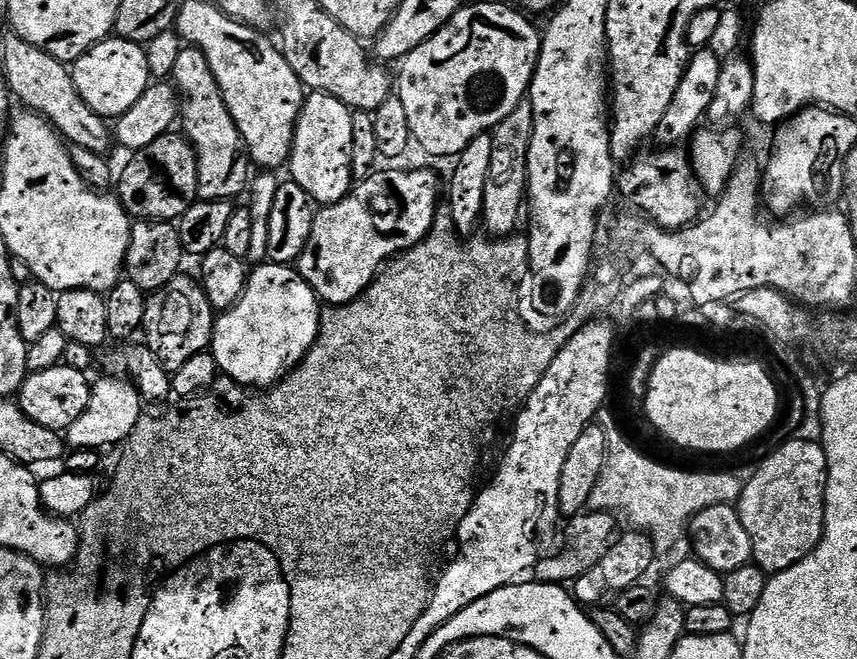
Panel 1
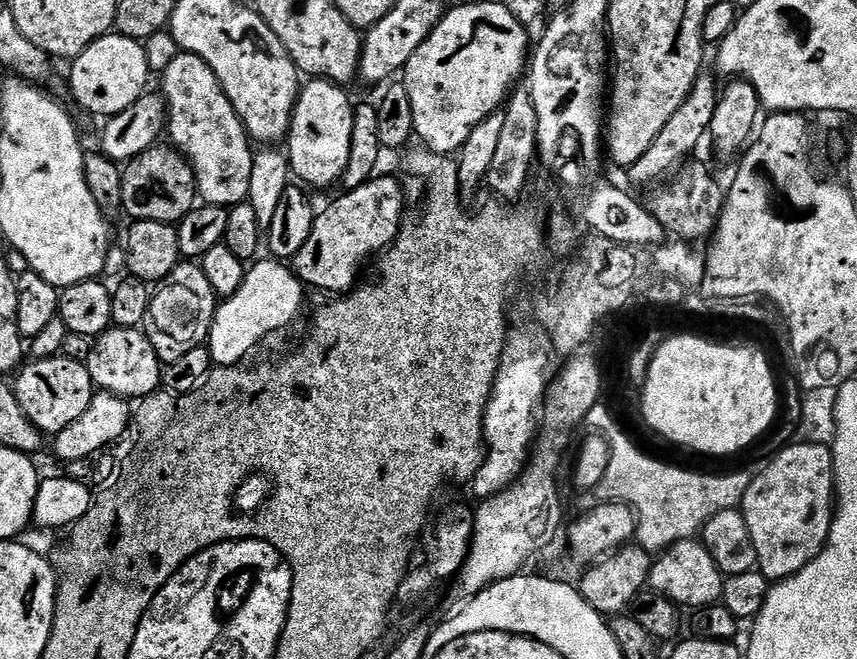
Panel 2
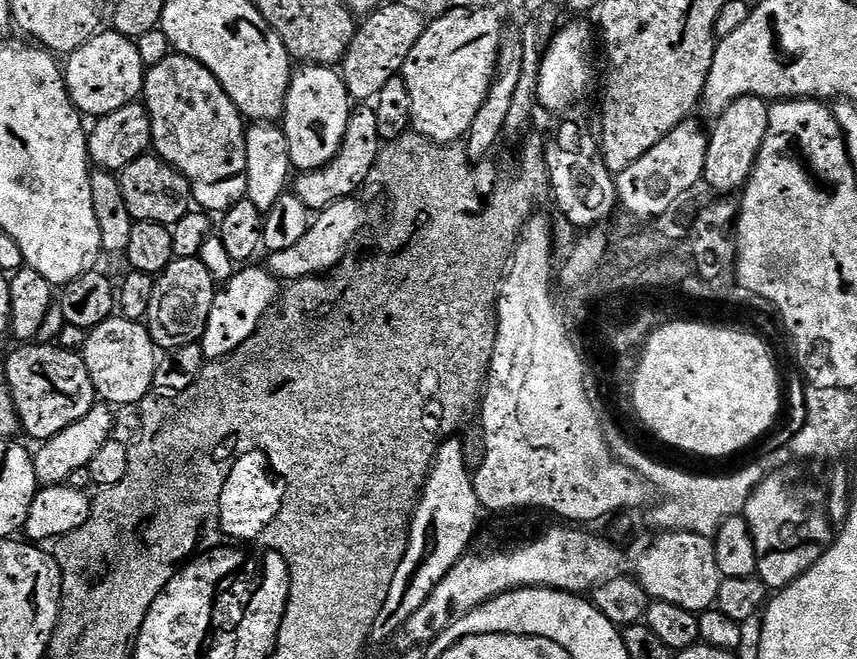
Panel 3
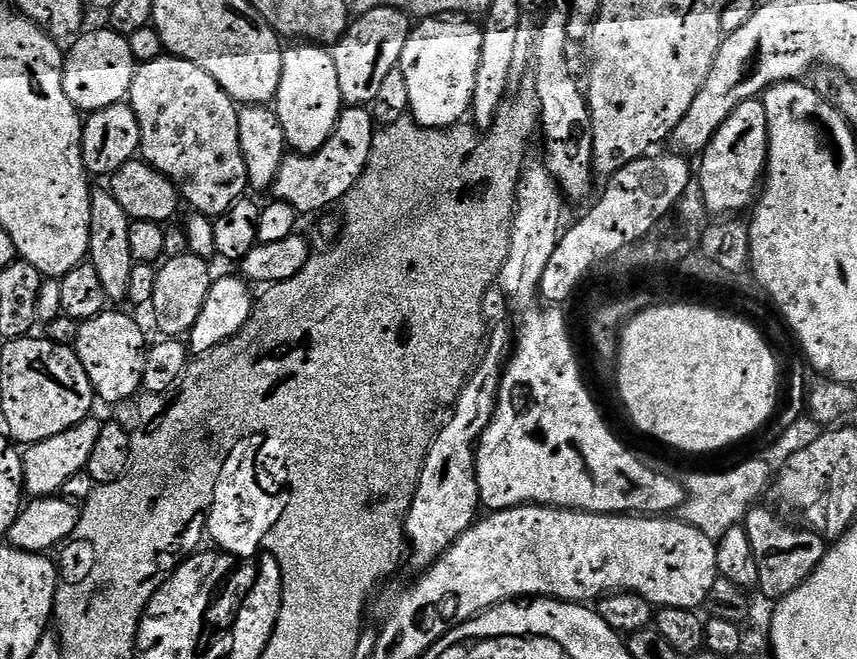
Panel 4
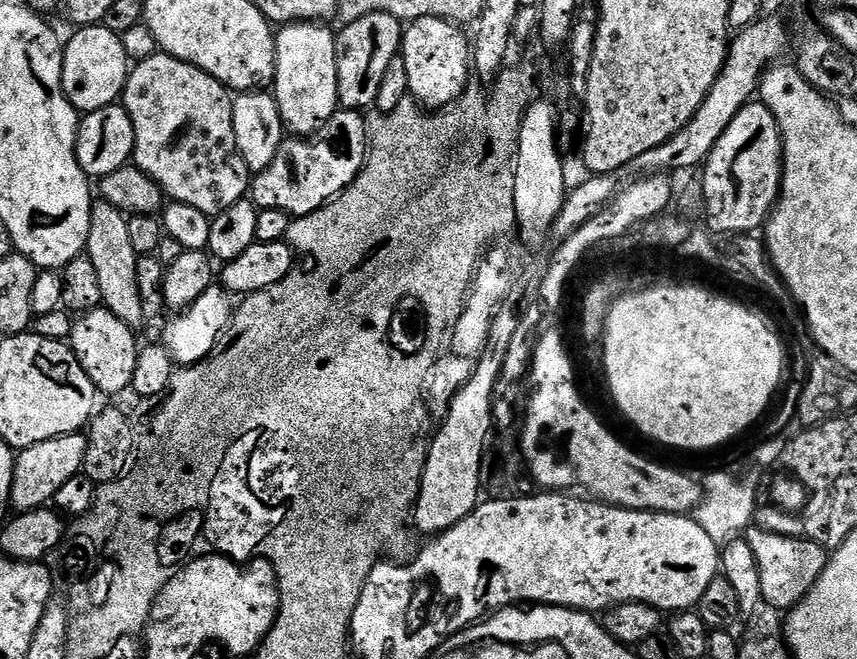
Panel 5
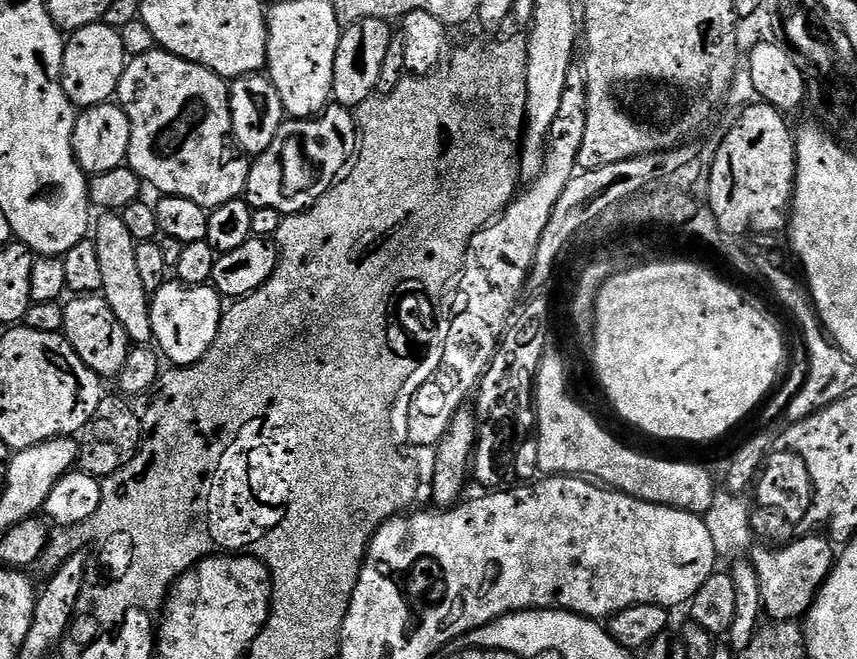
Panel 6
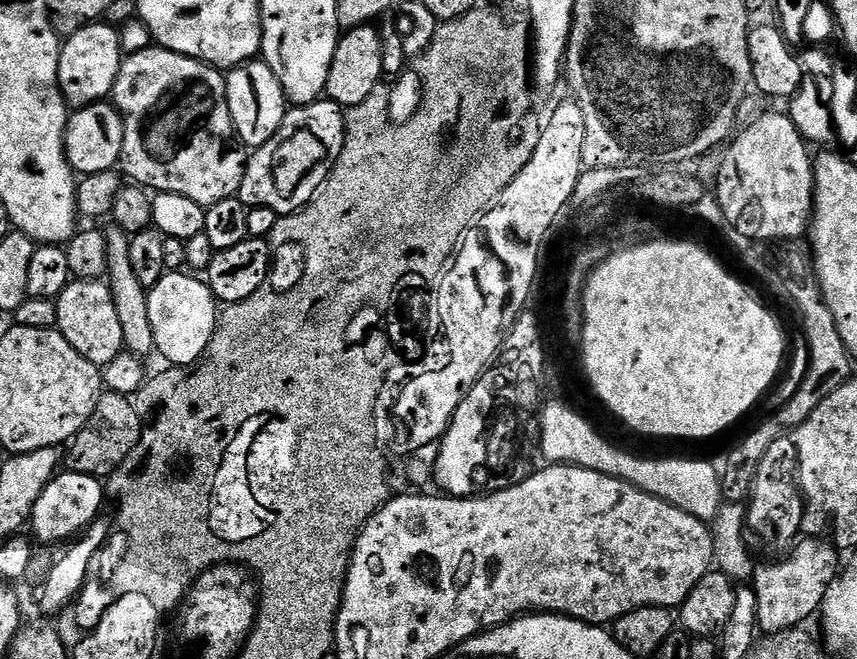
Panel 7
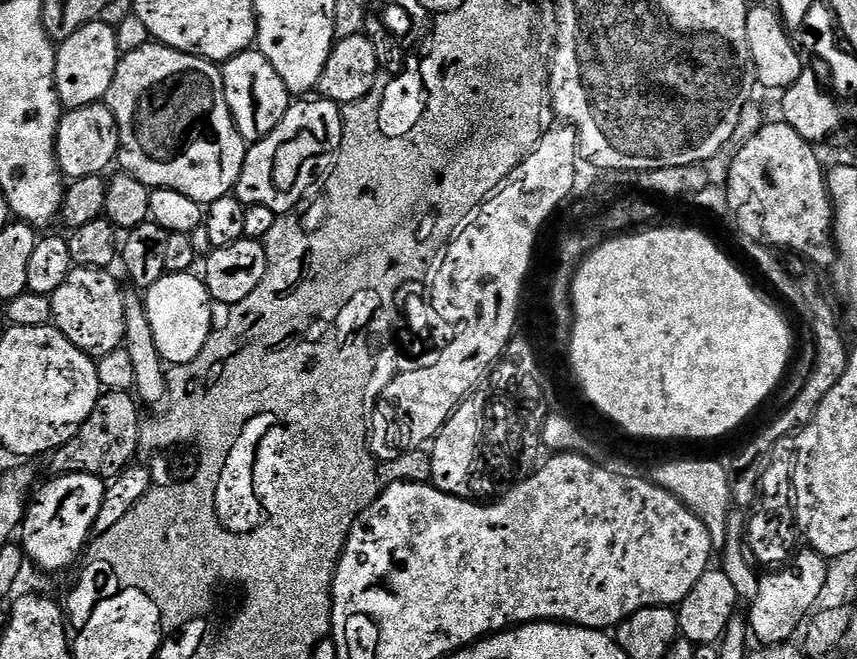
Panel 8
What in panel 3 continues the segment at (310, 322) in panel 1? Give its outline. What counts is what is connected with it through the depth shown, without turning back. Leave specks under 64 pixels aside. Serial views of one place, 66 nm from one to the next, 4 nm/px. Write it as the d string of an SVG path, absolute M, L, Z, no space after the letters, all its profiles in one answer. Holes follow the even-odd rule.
M256 266L241 267L244 268L241 272L240 269L233 271L232 279L216 293L206 330L198 341L208 360L223 360L225 356L235 352L238 346L242 346L242 342L249 340L256 333L256 327L263 320L265 312L278 299L276 277L263 267L252 267Z

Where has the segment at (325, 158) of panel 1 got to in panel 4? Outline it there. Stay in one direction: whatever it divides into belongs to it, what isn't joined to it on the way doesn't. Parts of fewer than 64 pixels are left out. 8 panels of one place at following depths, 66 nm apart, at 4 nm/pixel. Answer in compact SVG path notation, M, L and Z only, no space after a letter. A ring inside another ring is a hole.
M296 42L284 48L282 78L278 82L274 111L284 131L285 145L293 153L317 152L326 146L343 104L342 90L338 90L338 70L327 47L311 42Z

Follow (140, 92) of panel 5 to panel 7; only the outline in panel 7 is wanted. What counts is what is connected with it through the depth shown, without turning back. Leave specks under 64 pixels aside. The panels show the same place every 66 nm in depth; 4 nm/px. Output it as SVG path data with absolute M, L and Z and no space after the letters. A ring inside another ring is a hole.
M159 46L121 59L110 100L124 123L119 167L127 179L128 176L132 179L129 181L133 185L143 186L153 193L182 194L182 198L205 206L233 199L239 193L246 152L238 143L236 129L232 126L225 79L221 69Z

